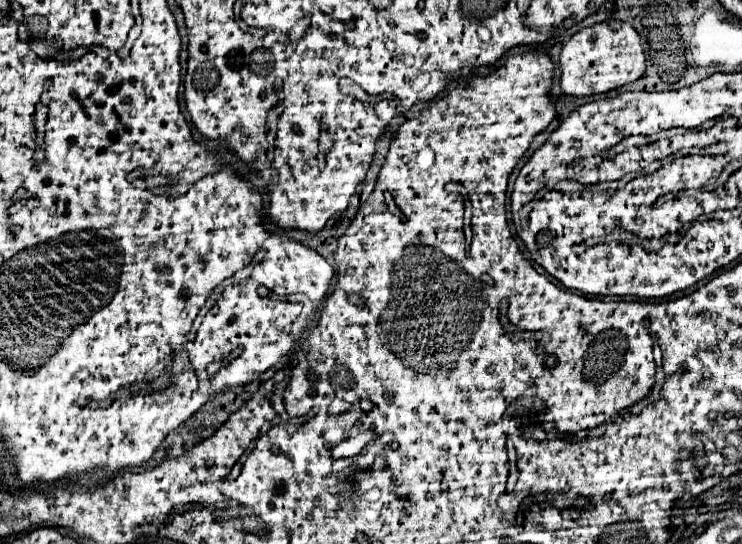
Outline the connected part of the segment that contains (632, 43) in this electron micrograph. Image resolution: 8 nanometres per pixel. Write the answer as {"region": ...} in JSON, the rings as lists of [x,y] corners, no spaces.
{"region":[[[607,19],[575,33],[561,51],[561,89],[567,95],[589,97],[609,93],[643,77],[645,53],[639,33],[625,21]]]}

